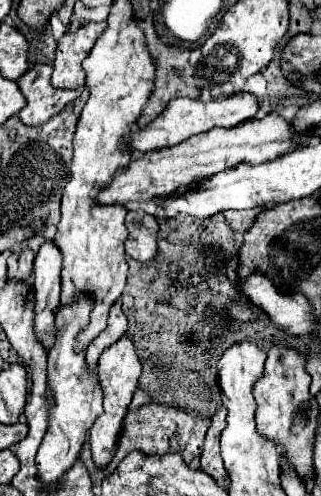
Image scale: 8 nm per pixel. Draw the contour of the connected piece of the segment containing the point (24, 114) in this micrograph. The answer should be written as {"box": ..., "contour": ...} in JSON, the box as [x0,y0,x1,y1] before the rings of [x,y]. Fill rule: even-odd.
{"box":[17,64,83,126],"contour":[[[35,64],[25,76],[17,80],[21,94],[25,96],[27,104],[19,112],[21,122],[27,126],[41,126],[51,116],[59,114],[67,102],[81,96],[83,88],[77,90],[59,90],[51,86],[51,64]]]}

